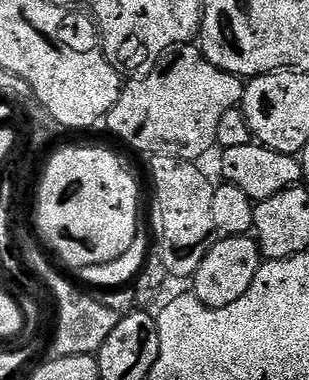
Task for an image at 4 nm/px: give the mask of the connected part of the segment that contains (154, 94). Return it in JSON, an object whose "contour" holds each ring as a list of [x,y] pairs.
{"contour":[[[189,47],[185,54],[170,67],[166,73],[150,72],[148,75],[137,75],[124,82],[119,99],[115,107],[111,107],[107,118],[107,126],[121,141],[126,141],[133,149],[148,155],[163,157],[178,157],[184,161],[200,162],[201,156],[217,145],[219,123],[227,111],[238,108],[241,96],[245,94],[245,85],[242,78],[233,73],[215,67],[205,58],[200,48]]]}

